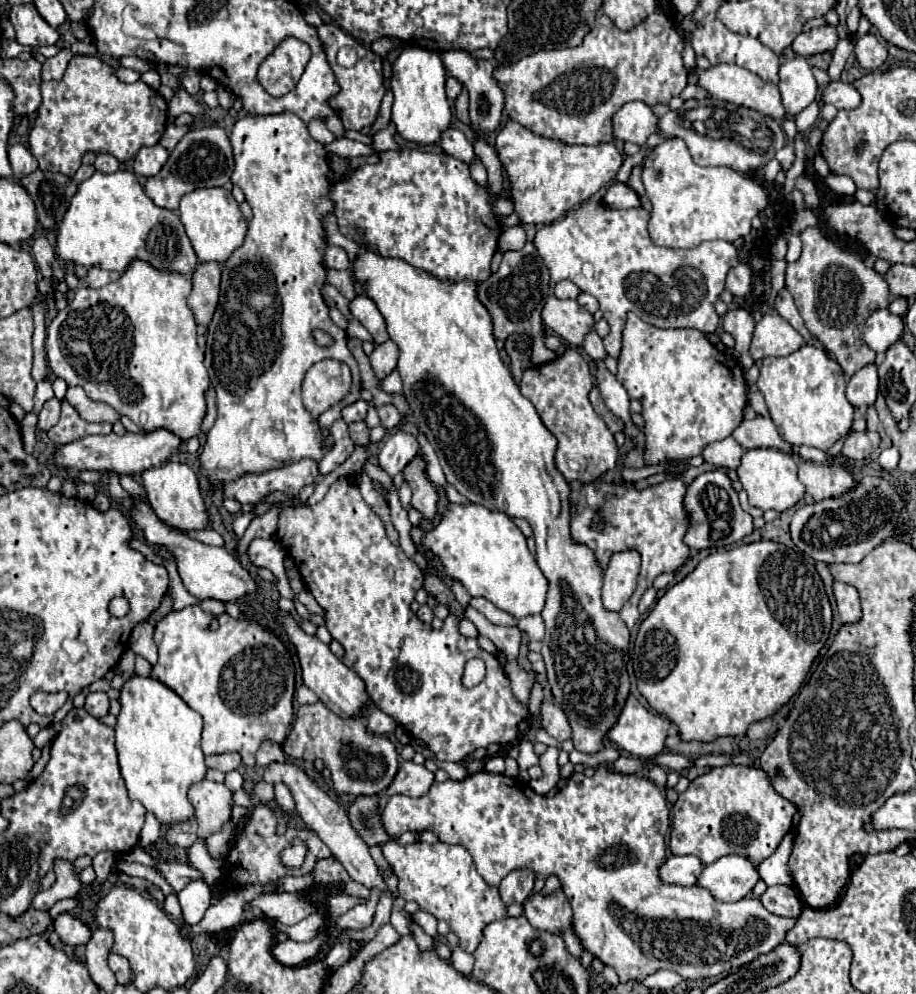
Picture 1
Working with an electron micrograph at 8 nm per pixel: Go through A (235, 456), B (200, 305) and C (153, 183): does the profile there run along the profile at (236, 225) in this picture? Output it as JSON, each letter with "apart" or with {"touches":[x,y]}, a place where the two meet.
{"A":{"touches":[240,246]},"B":{"touches":[211,261]},"C":{"touches":[196,189]}}

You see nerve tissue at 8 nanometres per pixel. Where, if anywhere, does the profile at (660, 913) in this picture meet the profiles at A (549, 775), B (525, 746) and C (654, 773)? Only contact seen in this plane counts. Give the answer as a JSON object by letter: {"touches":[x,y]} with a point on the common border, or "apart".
{"A":{"touches":[539,793]},"B":{"touches":[523,780]},"C":{"touches":[653,782]}}

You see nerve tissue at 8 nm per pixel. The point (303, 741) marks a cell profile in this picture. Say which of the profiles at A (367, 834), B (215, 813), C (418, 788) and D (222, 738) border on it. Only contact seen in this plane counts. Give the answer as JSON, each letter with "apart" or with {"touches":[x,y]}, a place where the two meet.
{"A":{"touches":[365,794]},"B":"apart","C":{"touches":[393,779]},"D":{"touches":[289,729]}}

